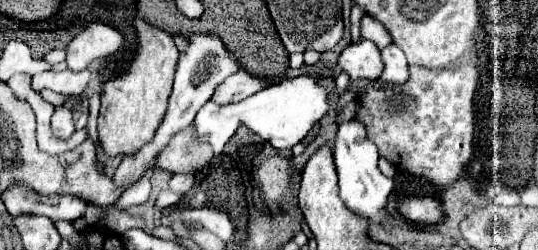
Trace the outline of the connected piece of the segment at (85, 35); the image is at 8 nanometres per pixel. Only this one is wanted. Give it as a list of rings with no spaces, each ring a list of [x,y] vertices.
[[[91,23],[67,45],[67,65],[71,71],[87,69],[89,63],[121,51],[125,39],[109,25]]]

